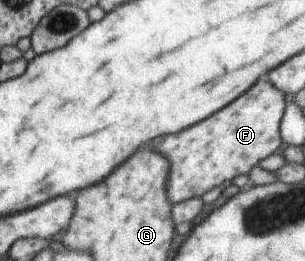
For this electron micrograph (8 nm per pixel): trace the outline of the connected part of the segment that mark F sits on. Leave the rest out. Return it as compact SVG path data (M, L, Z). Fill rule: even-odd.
M262 77L242 97L198 125L176 135L154 139L154 149L166 155L171 165L167 194L173 205L201 197L217 185L248 174L265 157L272 155L283 142L280 122L289 98L269 79Z

